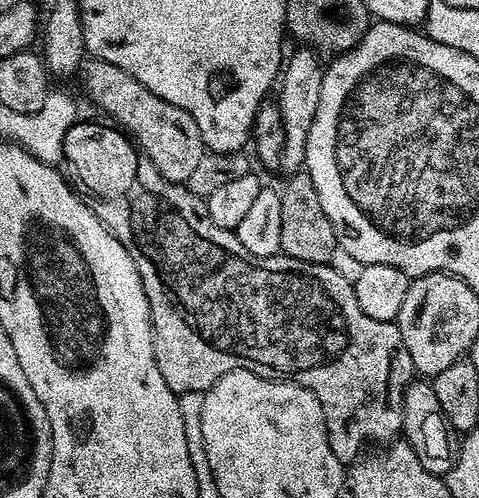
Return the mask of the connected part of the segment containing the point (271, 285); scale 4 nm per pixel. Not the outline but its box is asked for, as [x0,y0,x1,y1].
[63,119,415,463]

